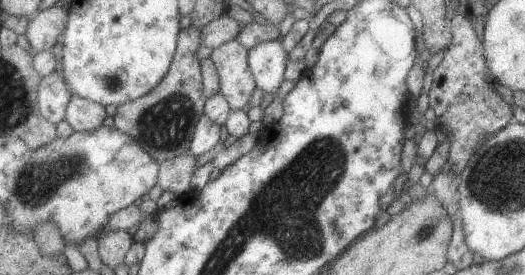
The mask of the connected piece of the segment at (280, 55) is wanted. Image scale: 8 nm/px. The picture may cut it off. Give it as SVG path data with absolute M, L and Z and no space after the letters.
M280 40L264 41L247 51L247 65L255 86L264 93L276 96L288 61Z

